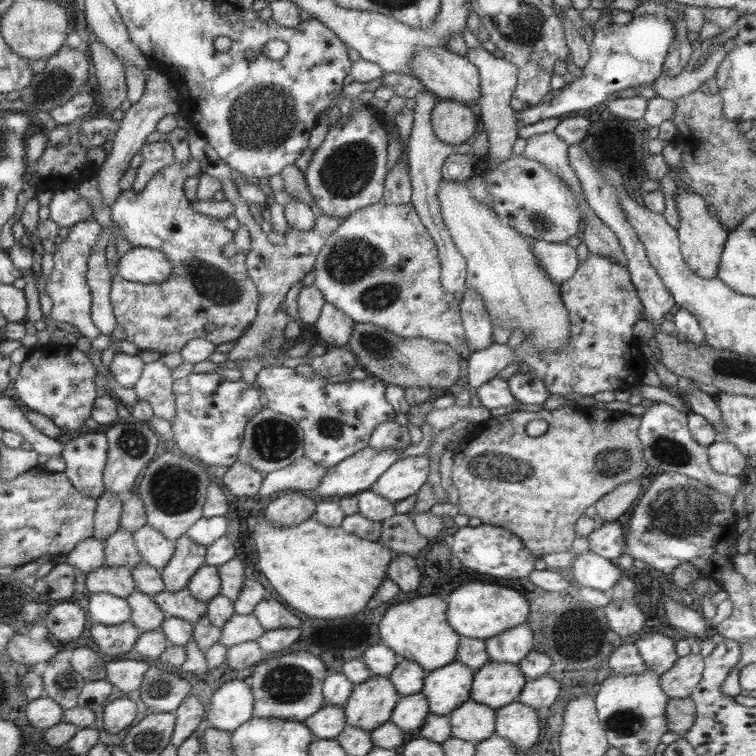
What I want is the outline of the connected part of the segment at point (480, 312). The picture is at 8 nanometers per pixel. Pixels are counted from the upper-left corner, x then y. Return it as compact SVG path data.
M465 287L463 294L459 309L465 340L472 350L481 350L493 343L492 323L485 311L483 300L468 287Z

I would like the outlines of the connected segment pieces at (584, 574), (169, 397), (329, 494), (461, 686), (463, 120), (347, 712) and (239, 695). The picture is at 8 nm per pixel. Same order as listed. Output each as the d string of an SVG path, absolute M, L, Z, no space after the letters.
M587 550L585 554L575 554L569 567L577 586L587 586L605 593L625 572L609 559L591 550Z
M160 359L145 363L133 386L137 399L147 402L157 418L169 423L175 416L171 371Z
M367 446L365 448L361 448L361 450L358 450L357 452L353 452L351 456L347 456L346 459L340 460L337 464L327 467L325 473L323 473L323 477L321 477L321 481L319 481L319 485L316 486L314 489L316 491L316 494L319 496L325 496L325 498L338 498L345 496L353 496L357 495L361 491L369 489L371 484L383 474L384 470L387 470L393 462L395 462L398 458L398 455L401 453L401 450L399 450L399 453L397 453L397 450L393 450L393 448L389 448L389 450L383 450L383 452L377 452L377 450L373 450L371 446Z
M459 660L426 671L420 692L428 702L429 712L448 716L451 710L469 700L473 673Z
M439 99L435 102L429 119L437 139L445 144L460 145L475 132L479 117L472 107Z
M371 674L365 682L353 685L343 706L346 724L367 732L381 727L399 698L388 677Z
M227 680L210 697L206 720L210 728L235 731L252 717L253 698L244 680Z

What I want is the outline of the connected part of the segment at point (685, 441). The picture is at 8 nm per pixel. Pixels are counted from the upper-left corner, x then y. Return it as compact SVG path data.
M663 402L651 403L646 408L640 416L641 422L637 429L637 438L641 442L643 458L645 458L649 469L658 473L678 472L698 480L732 499L741 486L741 477L719 474L711 468L706 454L706 446L695 442L690 436L686 415Z

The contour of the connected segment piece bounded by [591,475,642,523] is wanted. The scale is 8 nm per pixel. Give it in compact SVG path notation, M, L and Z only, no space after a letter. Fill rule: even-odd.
M642 475L637 476L629 482L623 482L619 486L615 486L613 490L604 494L597 502L592 504L591 512L602 518L604 523L616 520L637 498L641 488L641 477Z

